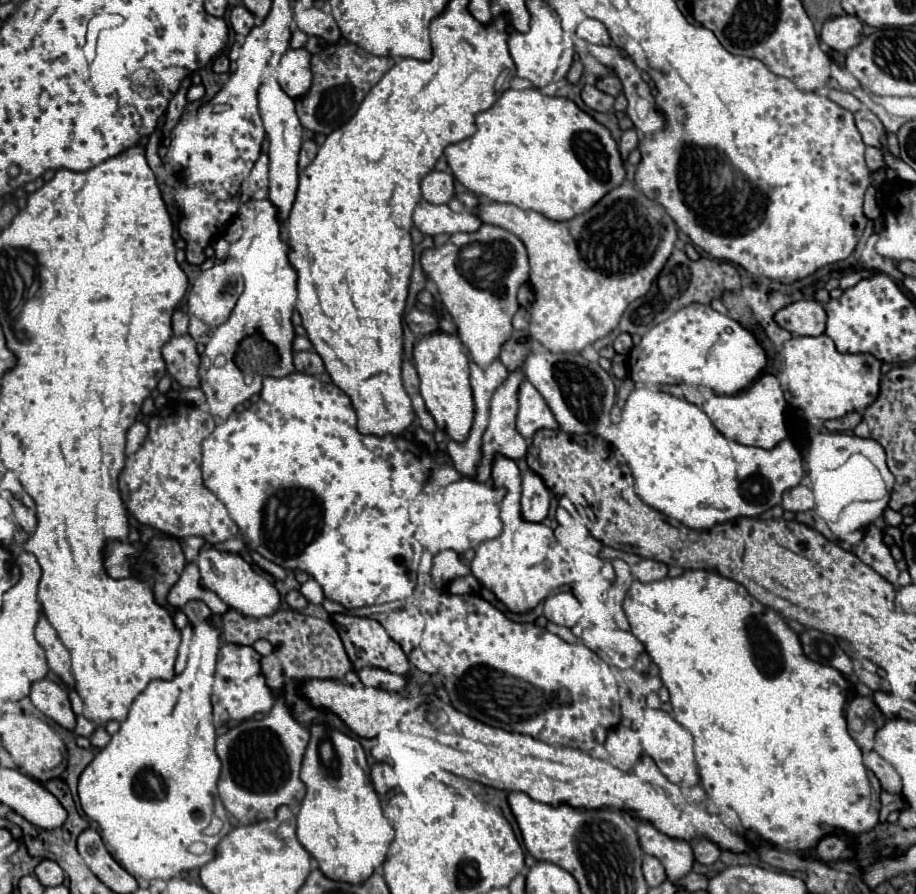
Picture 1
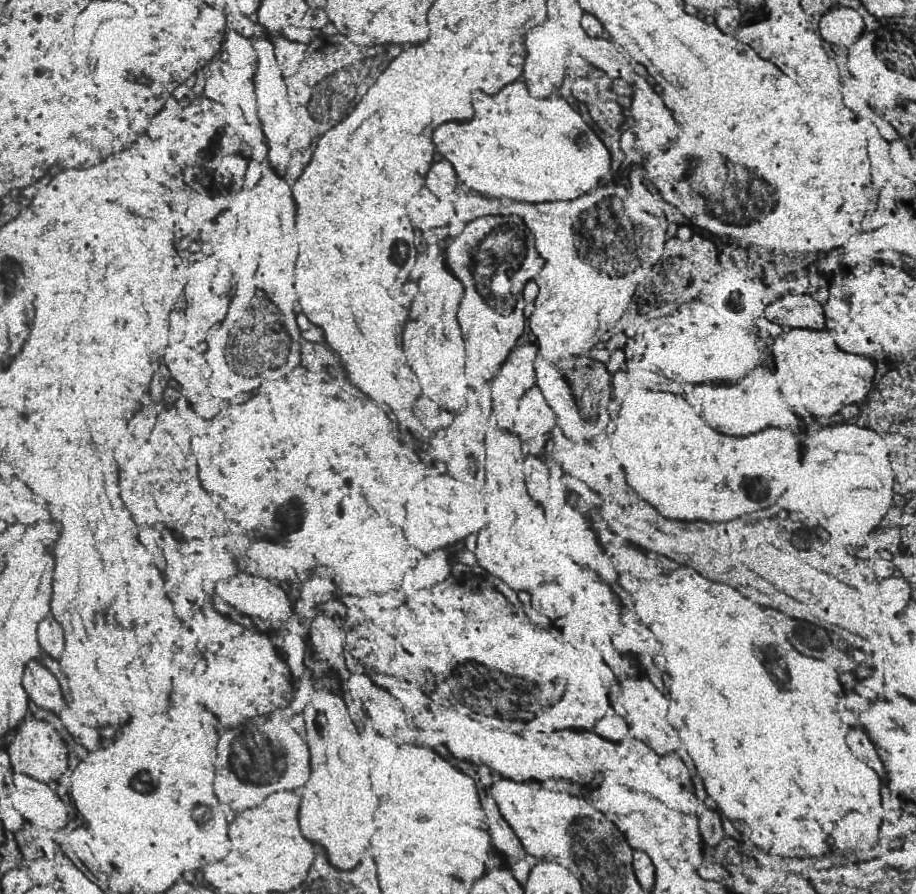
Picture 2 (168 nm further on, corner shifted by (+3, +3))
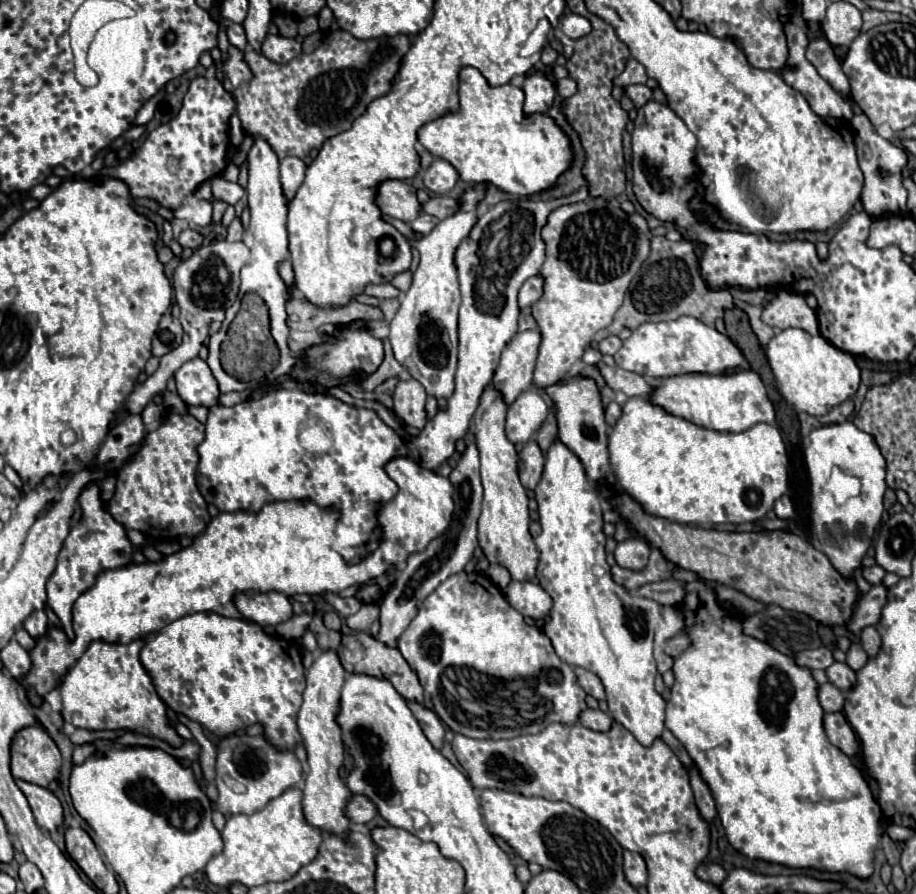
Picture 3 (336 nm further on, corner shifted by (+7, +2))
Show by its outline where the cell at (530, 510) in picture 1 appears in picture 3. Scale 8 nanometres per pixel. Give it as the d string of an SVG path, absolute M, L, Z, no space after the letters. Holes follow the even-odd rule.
M531 439L519 453L519 477L521 477L521 483L525 489L529 489L529 491L535 489L535 485L539 483L539 477L543 473L543 463L545 463L545 457L543 457L539 445Z

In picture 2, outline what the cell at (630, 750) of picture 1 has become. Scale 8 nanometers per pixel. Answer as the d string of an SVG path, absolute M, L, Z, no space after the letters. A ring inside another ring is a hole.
M607 714L597 726L595 726L595 734L607 742L621 742L627 736L629 724L625 722L625 718L617 716L617 714Z

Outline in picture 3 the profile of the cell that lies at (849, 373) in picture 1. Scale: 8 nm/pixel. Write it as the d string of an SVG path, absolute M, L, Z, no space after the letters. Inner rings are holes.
M785 329L775 335L767 345L767 359L785 401L813 417L821 417L851 399L861 383L861 371L849 353L833 347L825 337L813 337L803 329Z

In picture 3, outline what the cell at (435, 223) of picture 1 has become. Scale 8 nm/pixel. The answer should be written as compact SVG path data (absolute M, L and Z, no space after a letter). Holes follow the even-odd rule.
M395 179L379 185L377 205L385 215L401 219L405 223L411 223L415 217L423 215L423 203L417 199L417 189Z

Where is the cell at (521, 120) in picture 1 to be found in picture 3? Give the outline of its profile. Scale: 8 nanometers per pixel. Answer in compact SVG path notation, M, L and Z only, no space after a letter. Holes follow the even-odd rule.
M475 67L461 69L459 81L461 81L459 83L459 101L461 101L459 111L439 117L431 123L425 123L419 129L419 143L431 155L449 161L465 183L489 183L505 193L519 195L519 197L533 197L541 191L555 187L559 175L571 169L571 163L575 159L571 139L555 123L555 119L551 119L545 113L535 113L527 117L523 113L523 91L519 87L511 83L501 85L501 87L491 87L487 79Z

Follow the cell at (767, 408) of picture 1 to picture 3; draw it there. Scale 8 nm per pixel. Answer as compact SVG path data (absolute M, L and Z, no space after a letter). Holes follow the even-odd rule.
M751 369L735 371L729 375L717 375L717 377L699 375L699 373L667 377L651 393L651 403L699 427L727 431L727 433L741 433L757 423L769 423L769 425L775 423L775 407L767 397L767 389L761 377Z

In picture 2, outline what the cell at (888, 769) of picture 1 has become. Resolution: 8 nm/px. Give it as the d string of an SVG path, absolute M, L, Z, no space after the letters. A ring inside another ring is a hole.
M847 728L847 734L845 734L845 740L847 740L847 746L851 748L851 752L861 758L863 762L867 762L871 768L875 768L875 772L885 778L885 768L883 768L883 762L877 754L877 748L875 744L869 740L867 732L863 728Z

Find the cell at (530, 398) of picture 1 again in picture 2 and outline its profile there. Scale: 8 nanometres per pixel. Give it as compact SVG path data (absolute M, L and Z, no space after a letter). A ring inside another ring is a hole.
M533 386L519 402L513 432L523 442L529 442L533 436L545 436L553 428L555 428L555 414L545 404L545 398L539 392L539 388Z

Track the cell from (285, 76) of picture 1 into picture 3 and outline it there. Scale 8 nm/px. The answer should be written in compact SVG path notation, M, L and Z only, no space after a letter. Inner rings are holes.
M267 35L261 47L263 55L279 65L285 65L301 53L301 43L297 39L287 39L281 35Z

